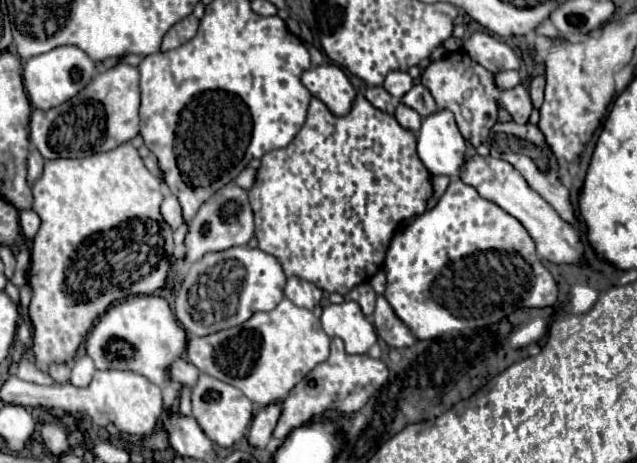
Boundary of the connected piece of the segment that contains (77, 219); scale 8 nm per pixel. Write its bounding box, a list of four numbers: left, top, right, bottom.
[27,143,171,373]

